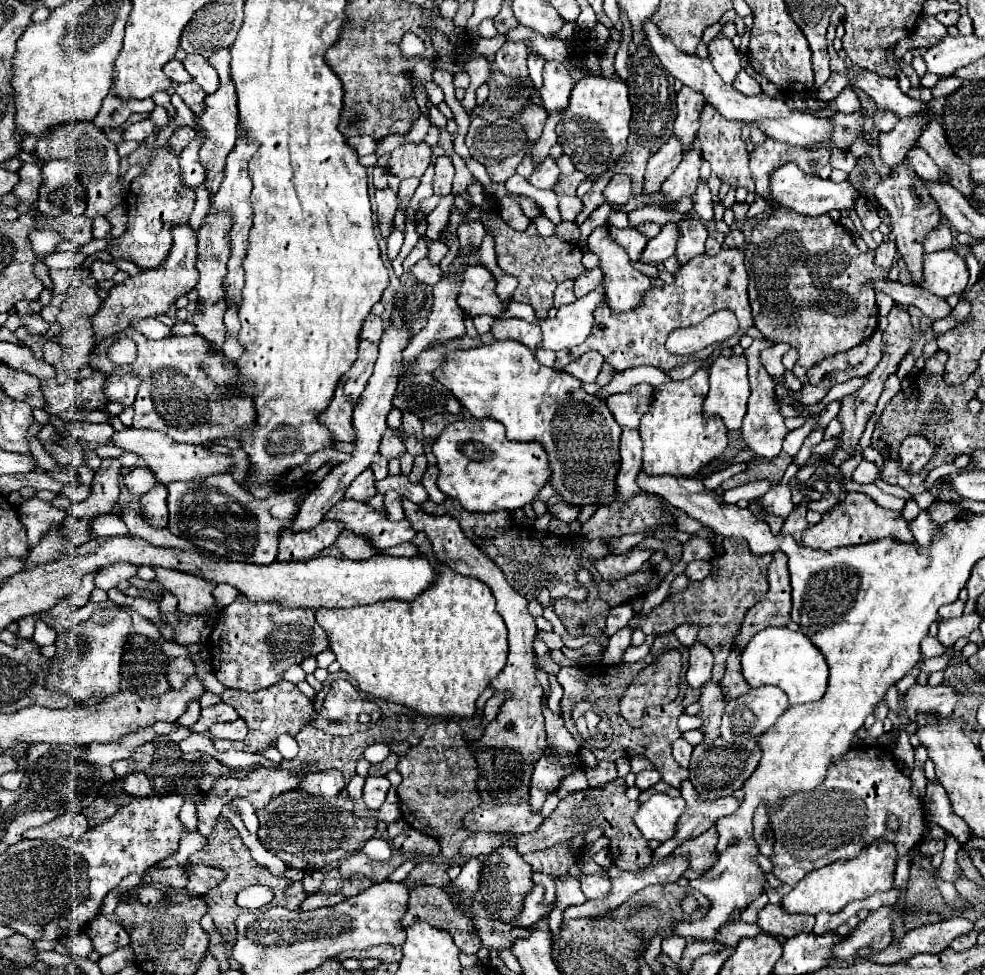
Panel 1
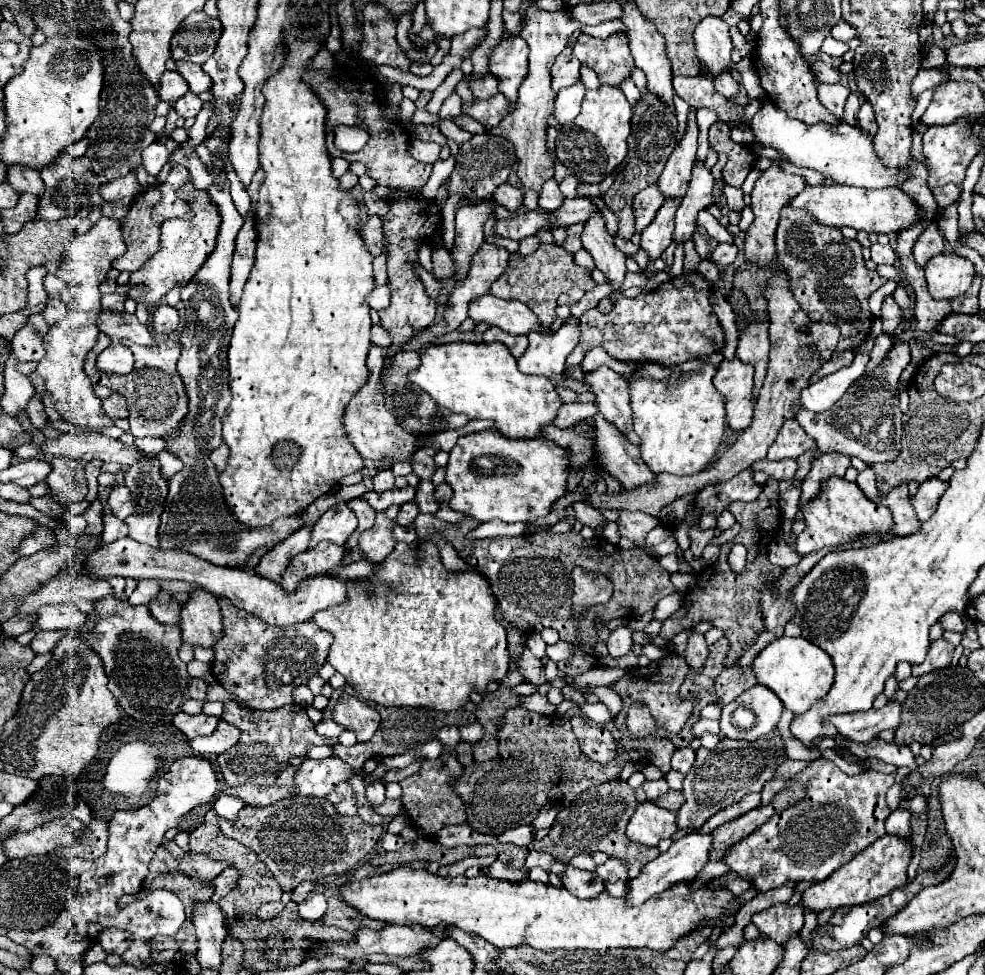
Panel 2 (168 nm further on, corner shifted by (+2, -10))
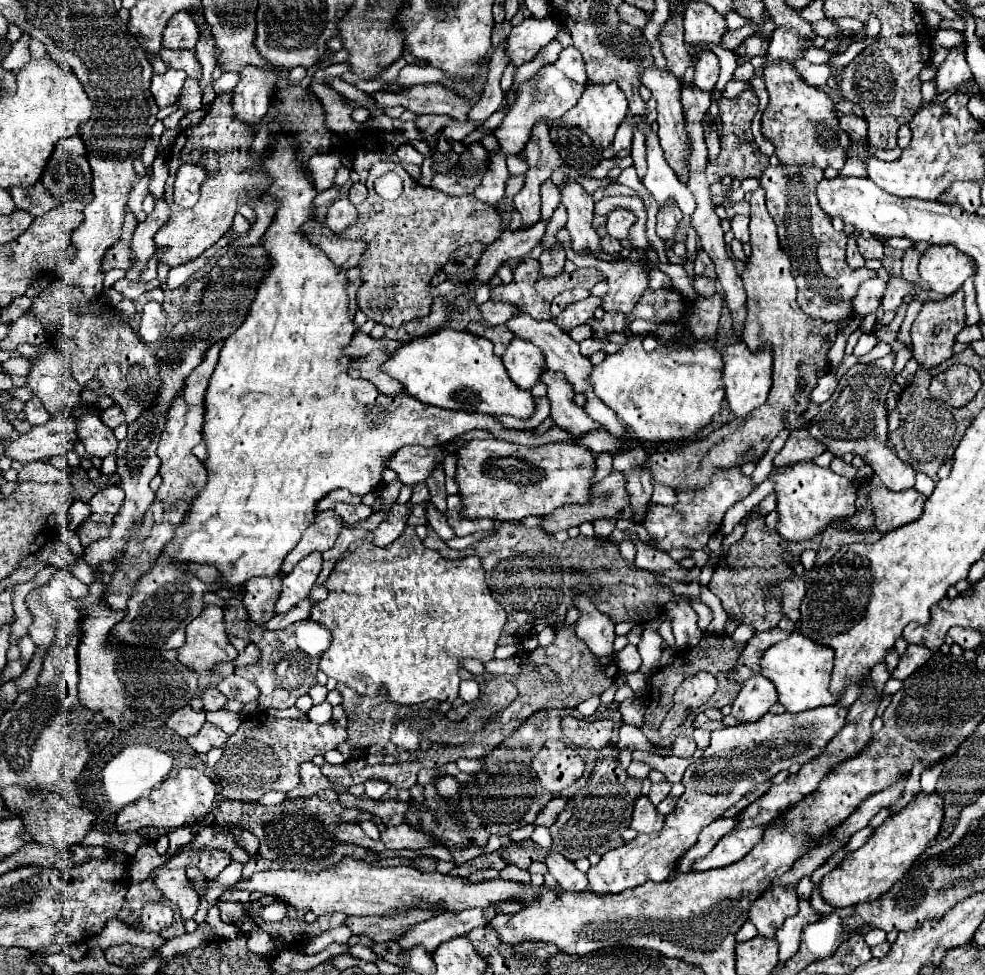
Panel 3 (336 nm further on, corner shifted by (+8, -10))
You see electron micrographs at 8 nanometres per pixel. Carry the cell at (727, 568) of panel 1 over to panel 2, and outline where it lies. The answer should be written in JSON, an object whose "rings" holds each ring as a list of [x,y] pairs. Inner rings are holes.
{"rings":[[[768,479],[768,483],[764,485],[764,491],[760,493],[760,497],[752,503],[732,503],[732,507],[728,509],[734,519],[742,525],[738,537],[734,537],[730,543],[722,545],[720,551],[720,559],[708,567],[708,591],[702,587],[694,587],[692,591],[688,591],[682,601],[682,607],[668,619],[664,621],[664,629],[662,629],[662,637],[664,639],[672,639],[676,637],[680,631],[684,631],[686,627],[692,627],[694,623],[700,621],[712,621],[714,627],[722,629],[730,641],[730,651],[728,651],[728,659],[726,659],[726,667],[732,665],[734,661],[738,661],[742,657],[742,653],[746,649],[750,649],[758,635],[764,631],[764,621],[762,621],[762,609],[760,609],[760,591],[762,585],[776,577],[782,575],[784,569],[778,565],[772,565],[768,561],[768,545],[776,539],[782,517],[780,517],[780,509],[778,509],[778,481],[776,479]],[[742,543],[748,549],[748,557],[746,557],[746,567],[742,573],[734,573],[728,565],[728,553],[730,547]]]}

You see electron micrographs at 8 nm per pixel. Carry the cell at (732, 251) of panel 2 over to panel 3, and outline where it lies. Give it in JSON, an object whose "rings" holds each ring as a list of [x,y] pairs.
{"rings":[[[698,251],[698,257],[696,257],[696,265],[694,265],[694,271],[696,271],[696,275],[708,275],[708,277],[716,279],[714,263],[712,263],[712,259],[706,255],[706,251]]]}

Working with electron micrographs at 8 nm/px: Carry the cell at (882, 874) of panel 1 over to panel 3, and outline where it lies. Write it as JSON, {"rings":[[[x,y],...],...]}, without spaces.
{"rings":[[[920,795],[912,799],[900,813],[890,815],[860,849],[846,855],[846,859],[842,859],[842,863],[838,863],[838,867],[834,867],[822,879],[822,899],[832,907],[848,907],[878,899],[898,879],[902,879],[902,875],[910,871],[918,855],[926,849],[928,841],[938,835],[944,815],[942,807],[944,801],[938,795]]]}

